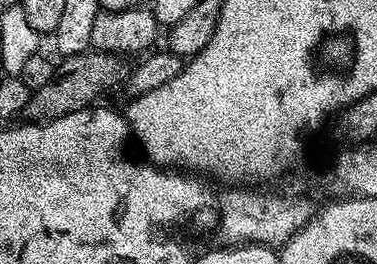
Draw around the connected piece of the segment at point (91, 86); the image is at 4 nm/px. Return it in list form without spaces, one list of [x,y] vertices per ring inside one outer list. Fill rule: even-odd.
[[[95,51],[64,57],[62,63],[56,65],[50,83],[46,83],[44,89],[35,90],[29,96],[22,114],[23,120],[28,123],[43,123],[89,108],[95,102],[92,100],[99,95],[100,89],[114,84],[115,81],[123,82],[129,76],[130,65],[124,61],[127,60],[121,54]]]

